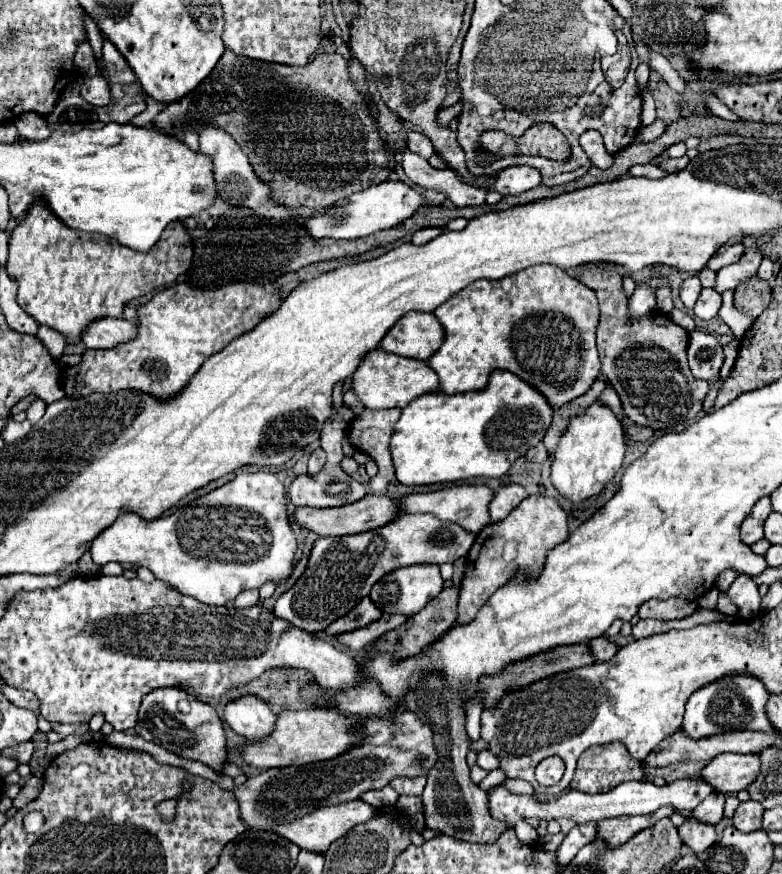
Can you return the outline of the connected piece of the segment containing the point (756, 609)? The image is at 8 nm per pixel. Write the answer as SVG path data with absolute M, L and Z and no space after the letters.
M740 574L724 594L736 604L738 617L750 619L760 613L762 598L758 594L758 586L746 574Z

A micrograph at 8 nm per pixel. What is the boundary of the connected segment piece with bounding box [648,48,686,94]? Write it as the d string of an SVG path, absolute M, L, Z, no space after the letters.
M648 48L648 54L650 54L650 68L652 68L658 76L666 78L666 82L668 82L676 92L684 94L684 92L686 92L686 84L684 84L684 80L678 76L678 72L670 66L670 62L668 62L664 56L660 56L658 52L650 50L650 48Z

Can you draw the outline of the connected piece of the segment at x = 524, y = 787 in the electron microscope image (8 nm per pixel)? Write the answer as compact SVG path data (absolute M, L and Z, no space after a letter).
M506 780L504 788L510 788L510 792L518 792L518 794L534 794L532 786L526 780Z

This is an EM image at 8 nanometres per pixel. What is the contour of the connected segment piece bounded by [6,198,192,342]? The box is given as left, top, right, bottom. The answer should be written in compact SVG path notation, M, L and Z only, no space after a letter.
M38 198L12 230L6 268L8 274L18 280L18 304L30 316L34 316L38 324L62 332L68 342L78 342L82 330L90 322L104 316L122 318L122 308L126 302L142 294L148 294L164 284L176 282L190 268L190 262L192 262L192 238L182 222L168 224L168 228L162 232L160 240L152 246L150 252L136 252L108 236L68 228L66 224L62 224L62 220L58 220L58 216L52 216L48 204L42 198Z

